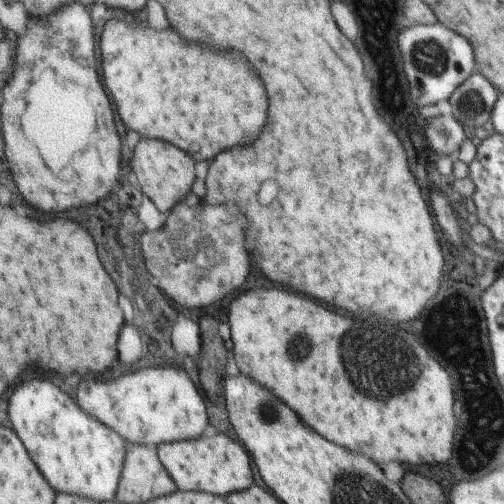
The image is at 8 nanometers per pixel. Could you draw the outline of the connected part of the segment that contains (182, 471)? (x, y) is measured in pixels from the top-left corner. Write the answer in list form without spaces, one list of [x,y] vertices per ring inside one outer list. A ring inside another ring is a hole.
[[[213,430],[196,440],[182,440],[157,446],[158,456],[166,467],[166,472],[174,479],[177,490],[182,492],[206,492],[214,496],[228,496],[232,492],[242,492],[252,486],[252,466],[248,452],[232,440],[228,434]]]

